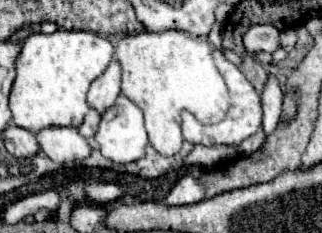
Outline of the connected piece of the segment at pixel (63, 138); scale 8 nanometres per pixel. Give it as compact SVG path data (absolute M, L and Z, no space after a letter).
M46 127L36 133L40 149L58 163L86 159L90 155L90 141L84 139L76 127Z

